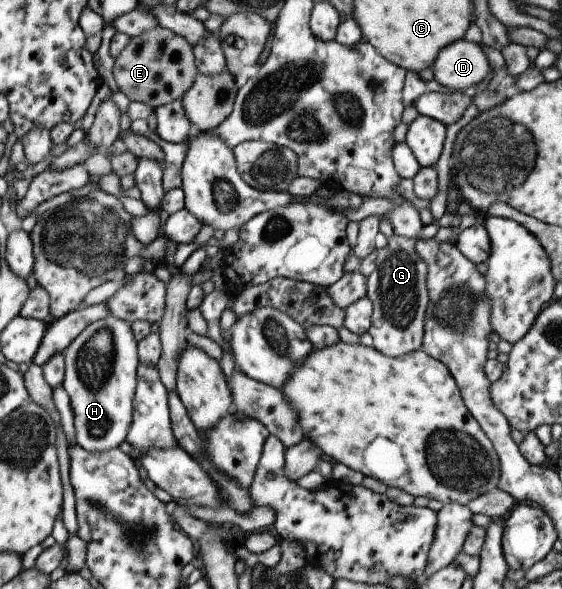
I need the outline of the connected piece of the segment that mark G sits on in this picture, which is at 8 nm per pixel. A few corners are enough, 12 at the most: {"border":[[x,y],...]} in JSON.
{"border":[[394,232],[366,276],[377,352],[420,348],[428,294],[414,239]]}

